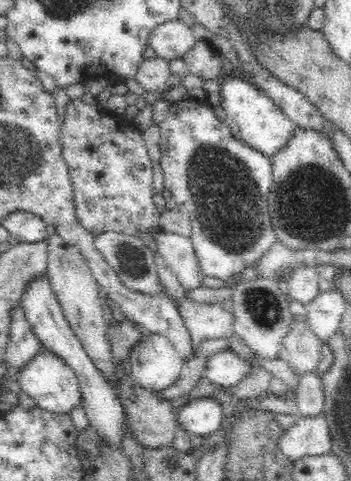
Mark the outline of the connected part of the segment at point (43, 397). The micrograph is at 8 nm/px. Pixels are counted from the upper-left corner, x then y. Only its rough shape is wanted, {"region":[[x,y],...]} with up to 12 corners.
{"region":[[42,349],[17,387],[49,412],[83,403],[77,375]]}

